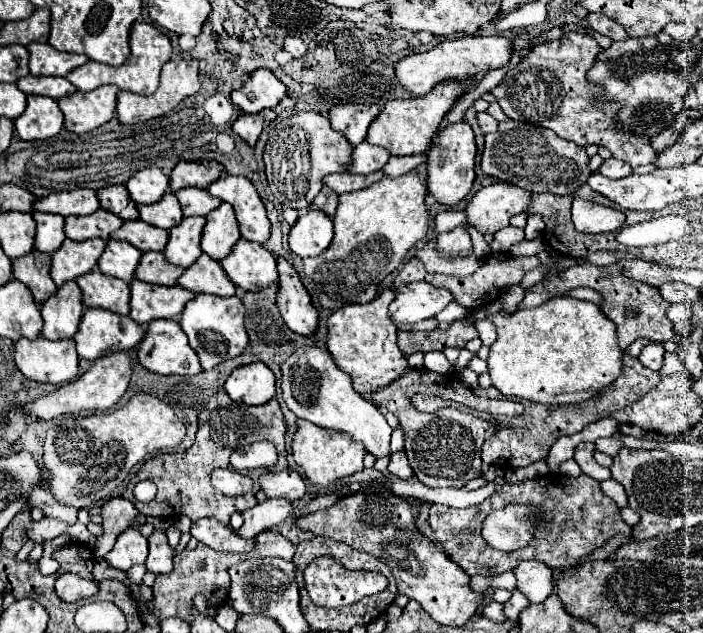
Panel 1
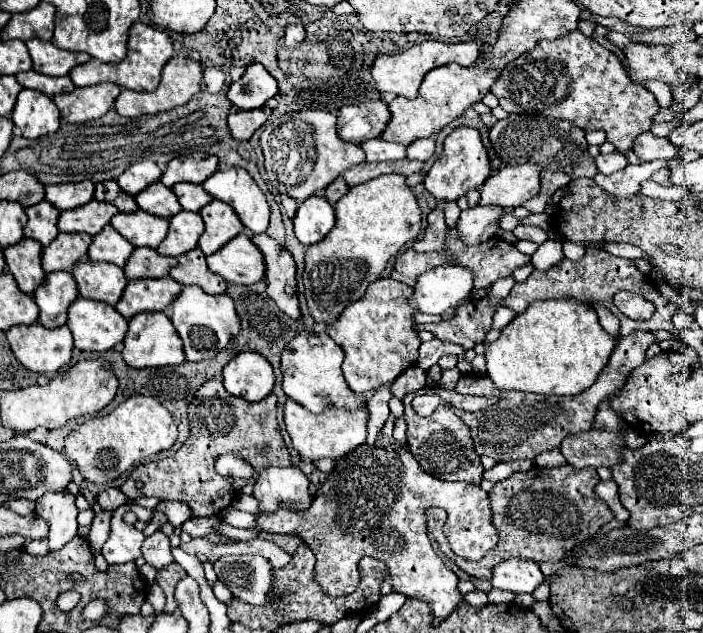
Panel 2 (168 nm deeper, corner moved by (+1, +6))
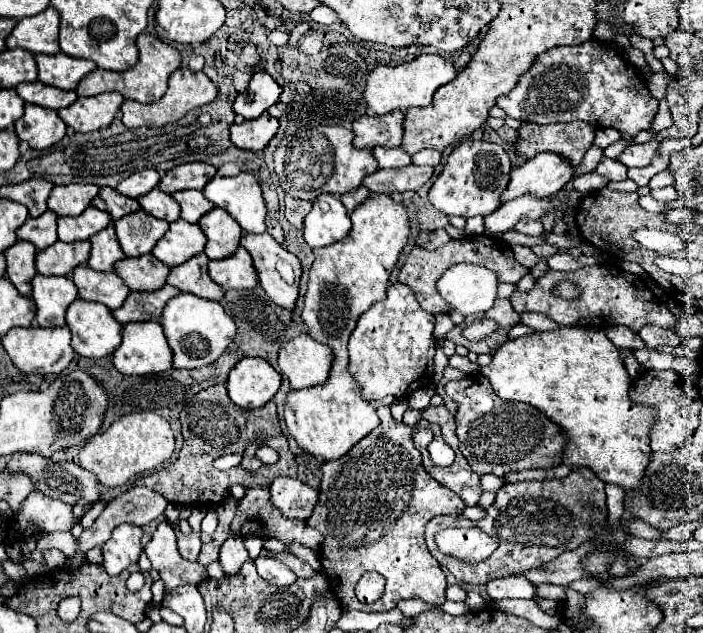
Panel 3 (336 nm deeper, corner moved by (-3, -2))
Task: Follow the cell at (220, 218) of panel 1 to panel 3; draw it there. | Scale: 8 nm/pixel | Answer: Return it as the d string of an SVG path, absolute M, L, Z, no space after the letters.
M214 207L212 211L208 211L198 221L198 225L200 225L200 229L204 231L204 235L208 239L204 253L210 259L230 257L238 249L240 237L242 237L242 229L224 209Z

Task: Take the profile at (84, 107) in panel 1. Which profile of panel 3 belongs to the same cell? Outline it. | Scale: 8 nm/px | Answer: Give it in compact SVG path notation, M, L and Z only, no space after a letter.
M100 93L94 97L78 97L70 107L58 109L60 119L78 133L108 127L116 117L124 97L120 93Z

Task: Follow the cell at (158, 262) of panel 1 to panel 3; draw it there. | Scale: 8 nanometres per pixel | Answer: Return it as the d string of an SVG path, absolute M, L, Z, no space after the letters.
M154 255L122 259L114 265L114 273L130 287L130 291L156 291L162 289L168 277L168 267Z

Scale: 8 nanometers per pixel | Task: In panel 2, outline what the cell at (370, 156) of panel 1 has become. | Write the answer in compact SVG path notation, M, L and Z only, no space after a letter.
M368 139L362 145L362 151L366 153L366 161L396 161L396 159L404 159L406 157L406 147L398 145L398 143L386 143L382 139Z

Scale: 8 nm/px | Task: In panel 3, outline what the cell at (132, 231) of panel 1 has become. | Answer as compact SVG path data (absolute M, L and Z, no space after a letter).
M144 209L130 213L114 223L120 249L126 257L140 257L154 249L158 239L168 231L168 223L148 215Z

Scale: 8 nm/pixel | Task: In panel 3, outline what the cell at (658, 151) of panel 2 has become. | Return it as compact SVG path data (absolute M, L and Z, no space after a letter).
M652 139L652 141L642 143L642 145L630 145L622 151L618 161L624 163L626 167L646 167L654 159L658 143L660 143L658 139Z

